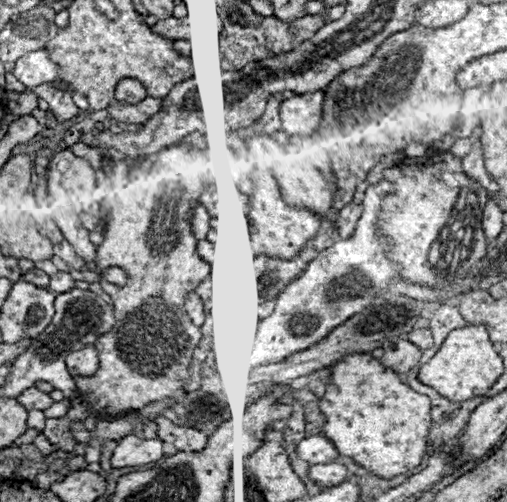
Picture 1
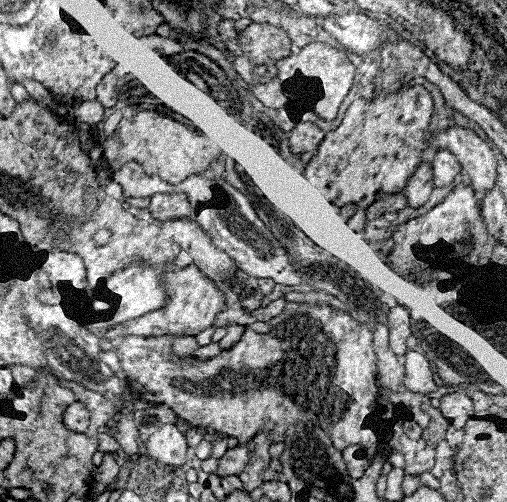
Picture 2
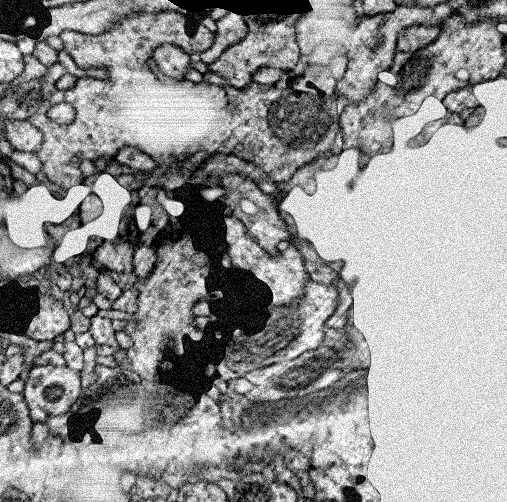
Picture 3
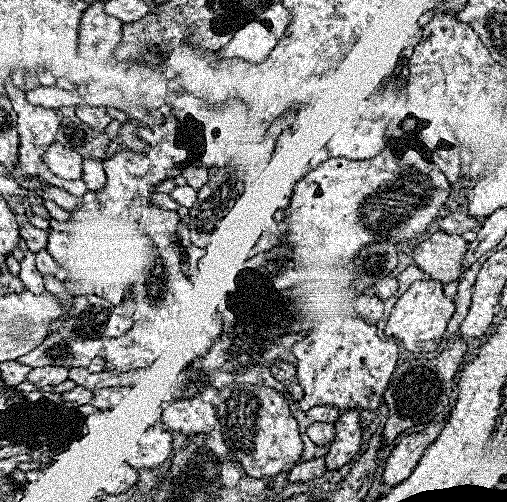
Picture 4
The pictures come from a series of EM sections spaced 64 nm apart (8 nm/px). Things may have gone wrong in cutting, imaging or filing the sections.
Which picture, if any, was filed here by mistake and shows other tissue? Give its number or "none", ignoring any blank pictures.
none

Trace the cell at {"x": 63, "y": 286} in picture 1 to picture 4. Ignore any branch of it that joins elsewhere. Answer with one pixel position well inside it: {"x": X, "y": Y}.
{"x": 32, "y": 280}

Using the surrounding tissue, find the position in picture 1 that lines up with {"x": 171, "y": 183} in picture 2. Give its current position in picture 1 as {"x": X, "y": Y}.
{"x": 370, "y": 227}

